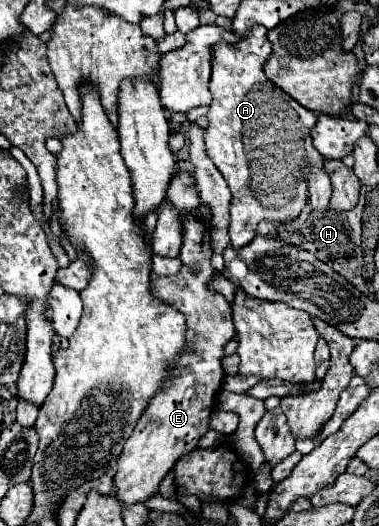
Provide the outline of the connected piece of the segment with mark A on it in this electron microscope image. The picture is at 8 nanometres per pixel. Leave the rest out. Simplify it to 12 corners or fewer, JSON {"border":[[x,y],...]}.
{"border":[[265,26],[213,48],[207,154],[235,250],[307,204],[315,112],[263,72]]}

